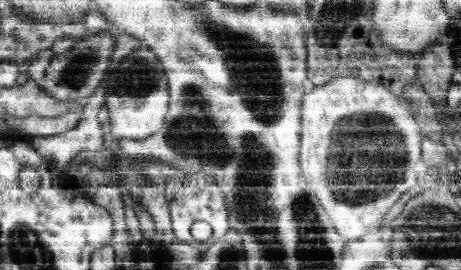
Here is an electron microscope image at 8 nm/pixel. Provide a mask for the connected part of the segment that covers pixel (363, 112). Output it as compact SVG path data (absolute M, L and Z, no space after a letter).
M351 76L311 90L303 102L303 173L335 230L345 240L363 238L371 228L379 228L401 194L417 184L417 164L421 158L417 124L381 84L361 82Z

